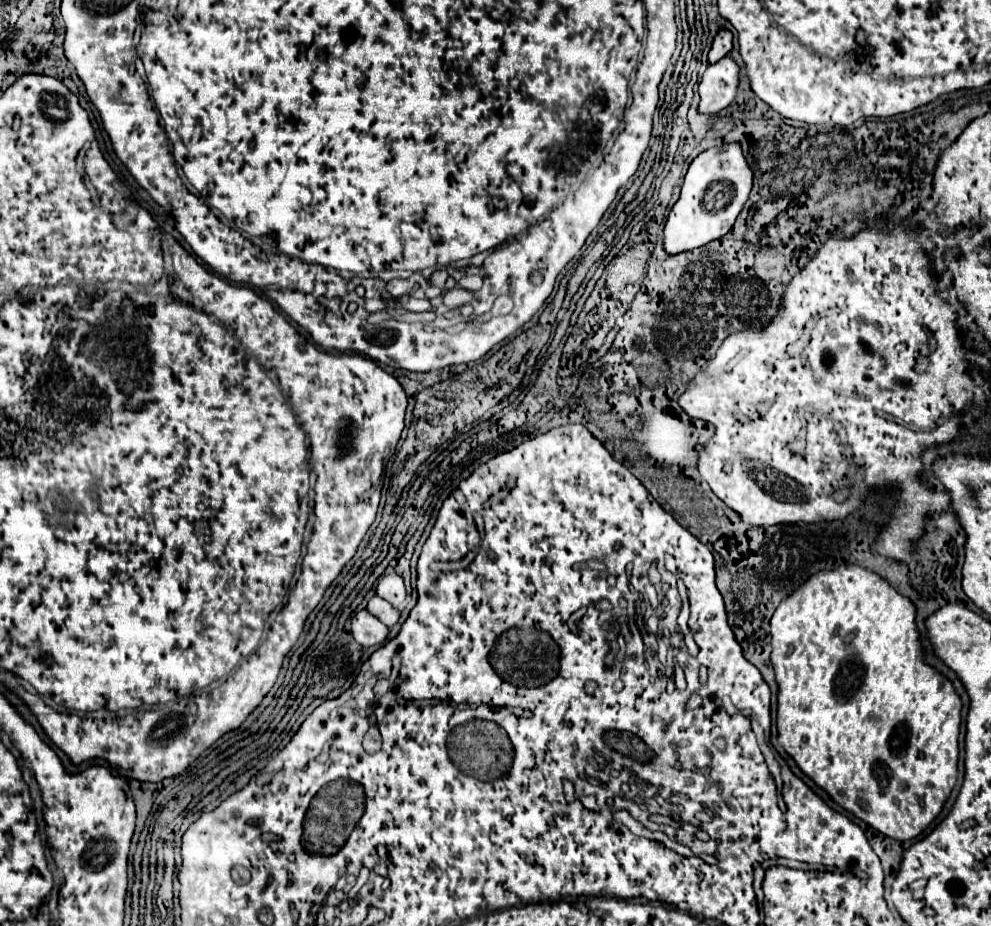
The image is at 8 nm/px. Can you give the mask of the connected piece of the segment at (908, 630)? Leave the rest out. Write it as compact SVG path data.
M838 565L836 569L818 571L806 583L798 587L792 595L782 599L770 619L770 635L772 635L772 667L778 683L778 741L786 749L788 755L798 763L798 767L812 777L826 793L846 811L854 813L858 819L866 821L876 831L886 837L906 841L920 835L934 817L942 811L944 801L948 799L954 783L956 783L956 765L958 765L958 735L962 721L962 699L956 693L952 681L944 681L942 673L930 667L924 661L924 645L920 641L920 631L916 625L918 609L916 605L898 589L894 589L884 577L868 571L860 565Z

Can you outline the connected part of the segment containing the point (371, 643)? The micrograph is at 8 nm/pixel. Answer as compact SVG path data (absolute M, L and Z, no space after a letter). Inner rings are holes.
M366 609L358 611L352 617L350 631L352 631L352 637L356 639L356 643L362 647L376 647L376 645L384 643L386 635L388 635L388 627L384 623L380 623L374 615L370 615Z

